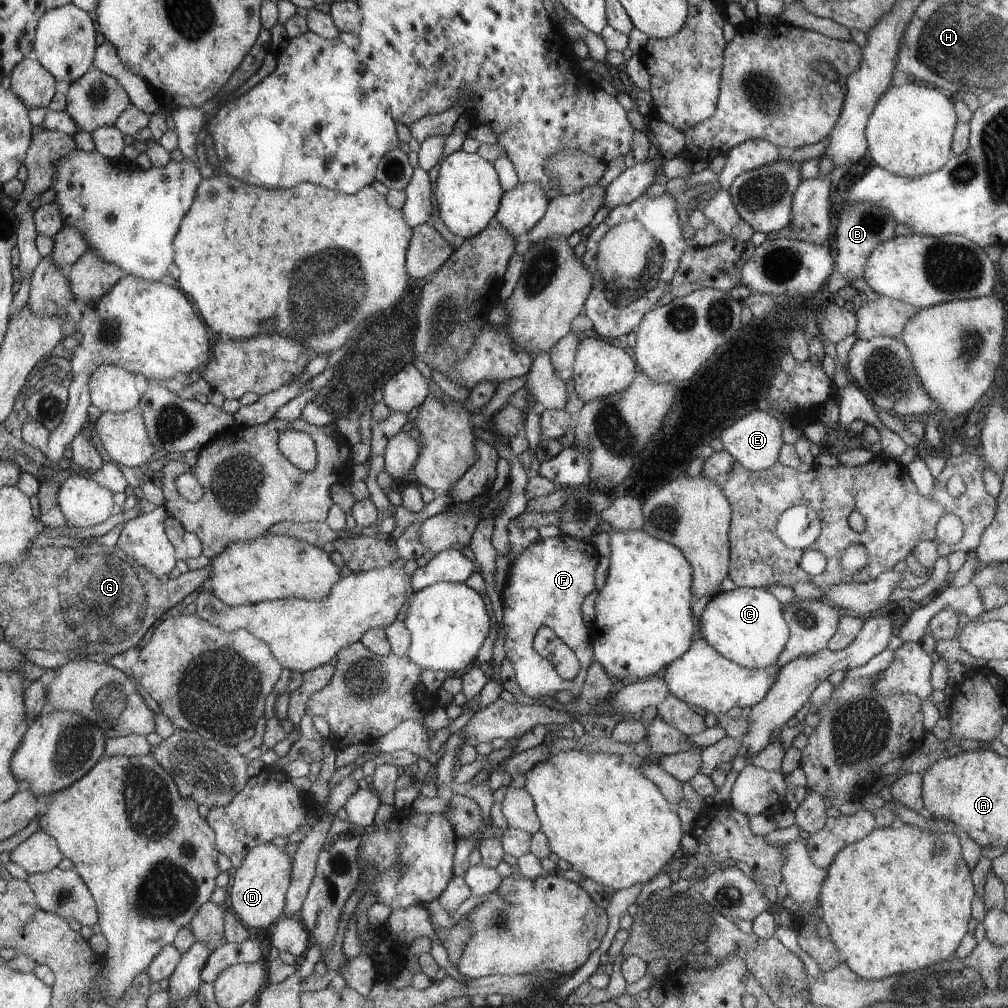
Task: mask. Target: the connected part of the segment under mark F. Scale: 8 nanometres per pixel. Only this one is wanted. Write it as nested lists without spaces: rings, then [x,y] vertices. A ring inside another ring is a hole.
[[[557,535],[544,539],[534,540],[530,546],[512,562],[510,566],[510,576],[506,588],[502,590],[502,610],[503,623],[501,624],[506,631],[504,634],[504,652],[512,666],[514,666],[514,674],[518,686],[522,688],[522,692],[530,698],[544,698],[544,696],[554,696],[561,690],[568,690],[572,694],[572,700],[580,697],[582,694],[583,685],[586,683],[588,674],[588,664],[584,664],[584,656],[580,656],[580,652],[576,652],[576,648],[592,648],[588,630],[584,626],[582,620],[581,606],[584,598],[594,590],[594,570],[598,564],[598,552],[594,550],[592,542],[585,540],[578,540],[576,537],[570,535]],[[540,628],[550,628],[568,648],[574,651],[578,657],[581,667],[580,672],[576,678],[566,679],[562,678],[550,660],[546,660],[540,656],[533,646],[535,632]]]

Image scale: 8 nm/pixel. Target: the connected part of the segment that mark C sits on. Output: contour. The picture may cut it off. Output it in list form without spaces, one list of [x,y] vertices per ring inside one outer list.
[[[735,587],[728,592],[713,596],[700,616],[701,638],[706,640],[728,660],[744,668],[768,668],[776,664],[782,650],[787,646],[790,625],[782,616],[780,602],[768,590]]]

